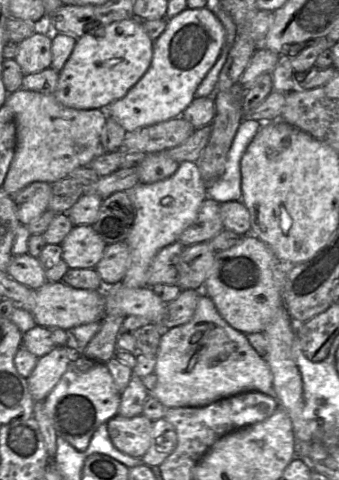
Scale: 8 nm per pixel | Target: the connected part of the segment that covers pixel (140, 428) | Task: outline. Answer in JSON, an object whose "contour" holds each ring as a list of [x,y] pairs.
{"contour":[[[140,414],[127,418],[116,415],[107,422],[114,446],[132,457],[142,458],[152,442],[153,421]]]}

